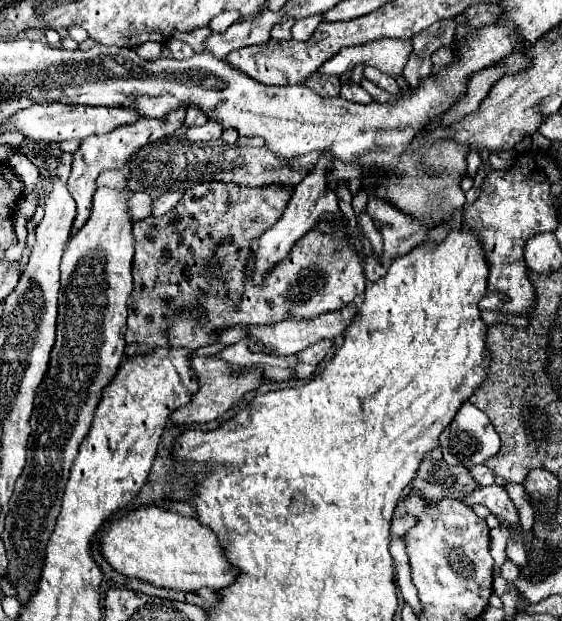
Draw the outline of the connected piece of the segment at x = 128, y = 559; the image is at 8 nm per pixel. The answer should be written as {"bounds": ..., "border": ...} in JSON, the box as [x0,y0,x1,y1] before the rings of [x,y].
{"bounds":[101,507,237,591],"border":[[[139,507],[113,519],[101,535],[101,555],[121,575],[147,581],[155,587],[195,591],[201,587],[223,589],[235,581],[237,571],[229,565],[215,535],[201,527],[195,517],[183,517],[157,507]]]}

